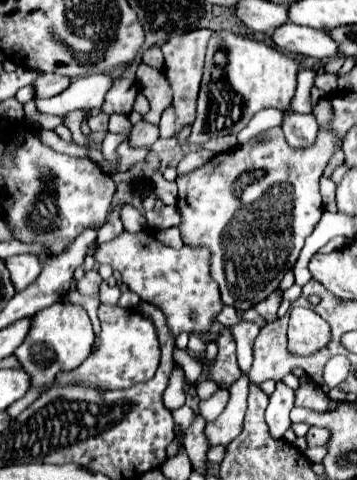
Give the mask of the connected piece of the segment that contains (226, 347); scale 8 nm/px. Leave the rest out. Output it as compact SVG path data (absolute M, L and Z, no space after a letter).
M224 332L216 340L216 344L218 344L218 354L212 364L206 358L199 360L202 365L202 373L196 384L205 378L210 378L220 386L232 386L242 376L242 370L236 364L236 342L234 342L234 338L230 338L228 332Z

